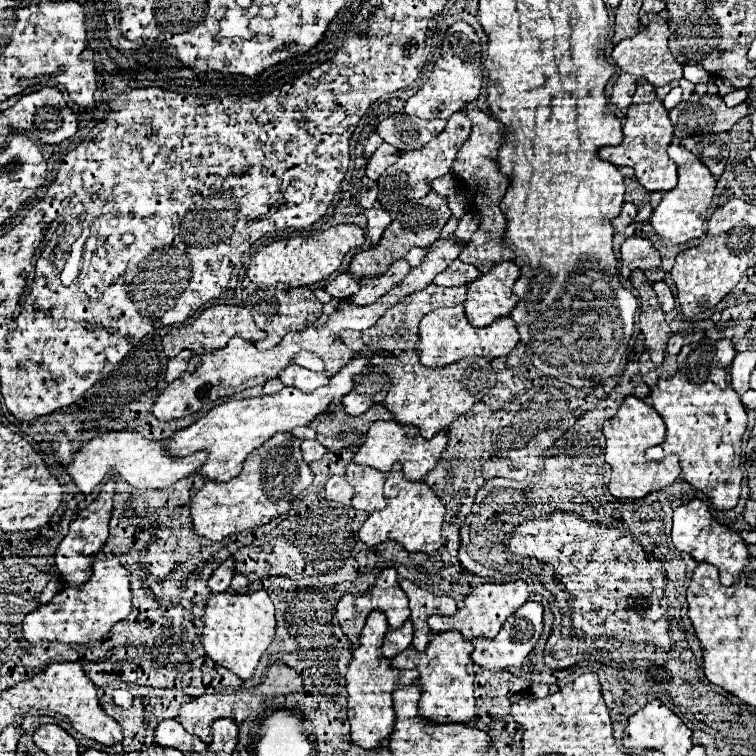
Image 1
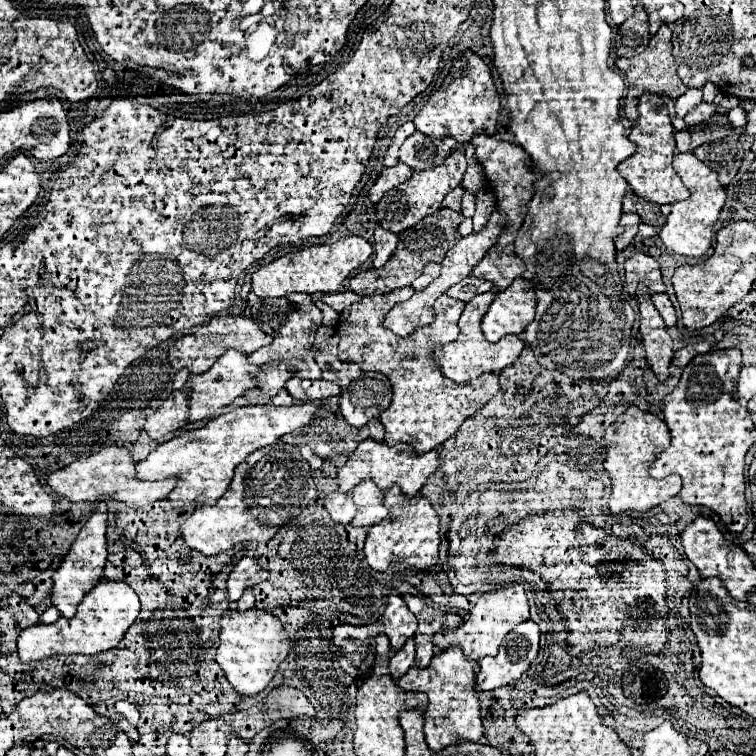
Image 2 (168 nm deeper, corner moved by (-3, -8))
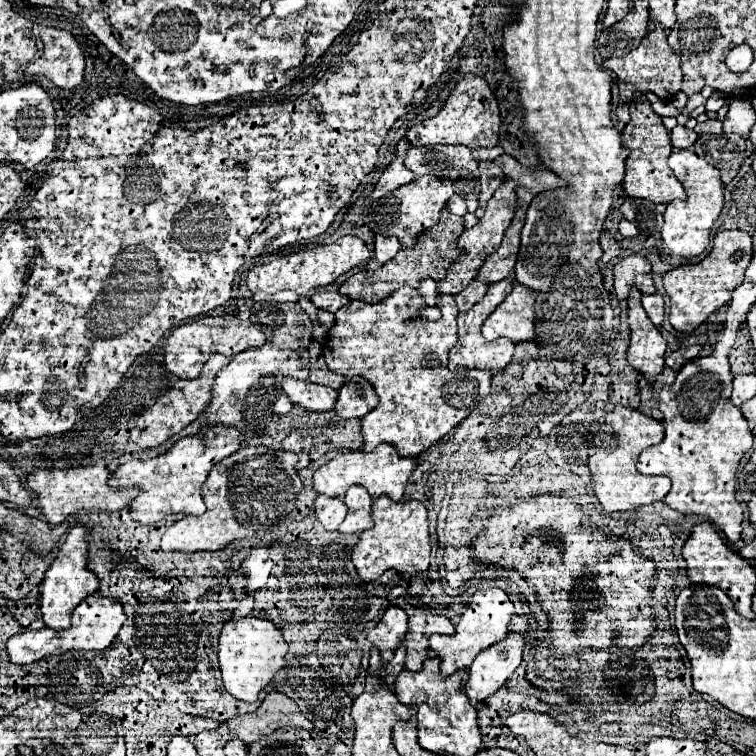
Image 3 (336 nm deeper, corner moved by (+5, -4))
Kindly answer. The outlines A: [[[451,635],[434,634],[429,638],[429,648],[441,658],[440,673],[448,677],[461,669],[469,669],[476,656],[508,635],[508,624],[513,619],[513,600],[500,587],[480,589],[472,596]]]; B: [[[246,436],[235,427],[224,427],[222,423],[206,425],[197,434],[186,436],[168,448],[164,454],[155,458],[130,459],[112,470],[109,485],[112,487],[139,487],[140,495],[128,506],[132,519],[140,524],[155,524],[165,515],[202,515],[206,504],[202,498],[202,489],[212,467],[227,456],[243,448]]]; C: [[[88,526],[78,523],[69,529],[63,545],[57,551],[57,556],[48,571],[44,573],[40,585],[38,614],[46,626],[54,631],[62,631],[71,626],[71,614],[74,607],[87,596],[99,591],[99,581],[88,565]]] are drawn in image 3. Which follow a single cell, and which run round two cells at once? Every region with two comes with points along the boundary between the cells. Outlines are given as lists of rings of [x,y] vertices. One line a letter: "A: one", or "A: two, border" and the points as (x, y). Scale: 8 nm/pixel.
A: one
B: one
C: one

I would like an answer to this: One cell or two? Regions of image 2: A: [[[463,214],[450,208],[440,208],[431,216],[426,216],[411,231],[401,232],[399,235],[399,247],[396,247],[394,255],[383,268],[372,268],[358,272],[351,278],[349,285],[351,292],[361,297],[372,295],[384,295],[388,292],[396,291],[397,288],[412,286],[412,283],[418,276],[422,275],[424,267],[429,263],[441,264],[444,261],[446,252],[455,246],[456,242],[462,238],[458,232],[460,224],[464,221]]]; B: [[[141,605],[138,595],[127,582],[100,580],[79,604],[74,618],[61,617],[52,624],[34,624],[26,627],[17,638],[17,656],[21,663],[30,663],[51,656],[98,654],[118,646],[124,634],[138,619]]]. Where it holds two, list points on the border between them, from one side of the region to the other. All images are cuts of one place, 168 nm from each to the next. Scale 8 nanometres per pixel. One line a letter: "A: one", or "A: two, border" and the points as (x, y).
A: one
B: one

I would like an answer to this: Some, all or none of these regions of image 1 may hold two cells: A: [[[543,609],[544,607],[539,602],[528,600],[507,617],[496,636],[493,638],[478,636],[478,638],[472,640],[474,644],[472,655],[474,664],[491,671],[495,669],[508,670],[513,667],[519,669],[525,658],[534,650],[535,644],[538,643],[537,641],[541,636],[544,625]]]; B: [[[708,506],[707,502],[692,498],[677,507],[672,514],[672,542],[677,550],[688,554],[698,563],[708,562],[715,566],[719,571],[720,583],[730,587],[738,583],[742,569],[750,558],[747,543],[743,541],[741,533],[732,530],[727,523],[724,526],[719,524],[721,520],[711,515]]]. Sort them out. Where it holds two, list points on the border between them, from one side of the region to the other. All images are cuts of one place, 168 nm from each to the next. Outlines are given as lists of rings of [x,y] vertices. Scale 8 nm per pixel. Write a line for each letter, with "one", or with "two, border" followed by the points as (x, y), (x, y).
A: one
B: one

